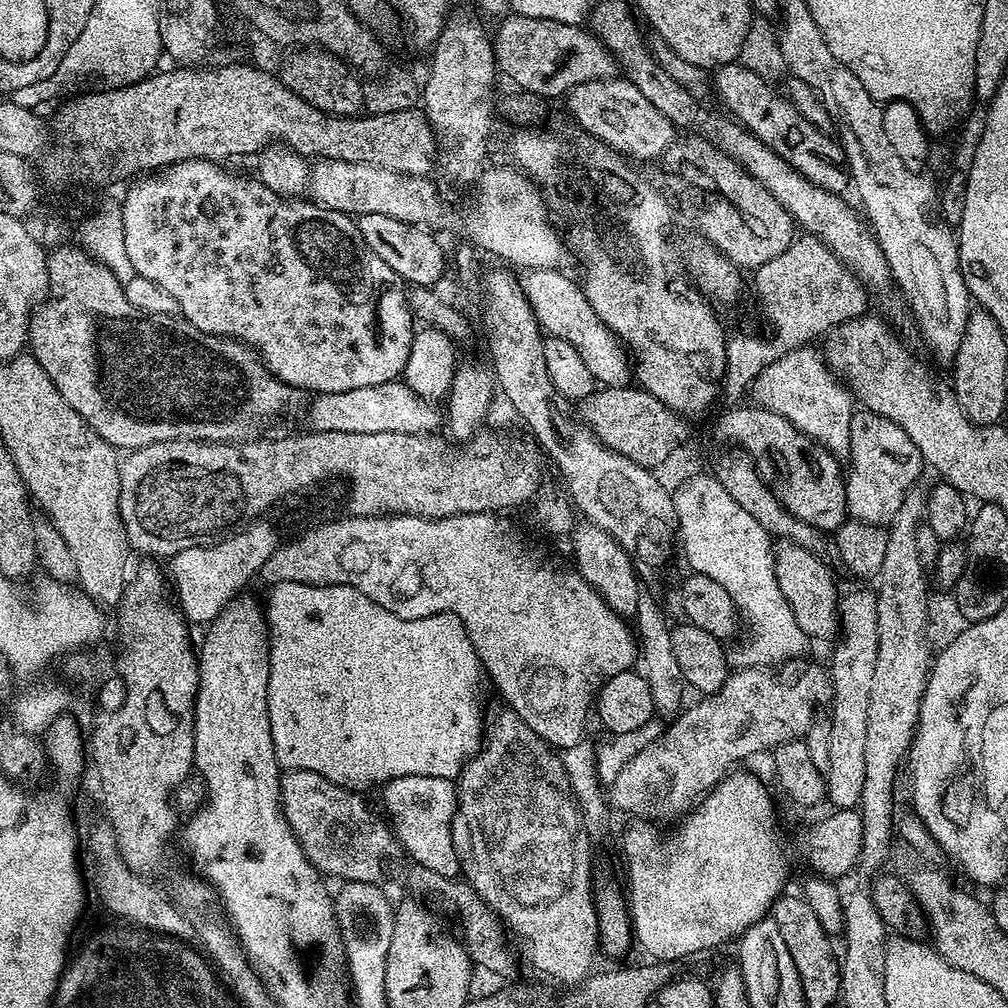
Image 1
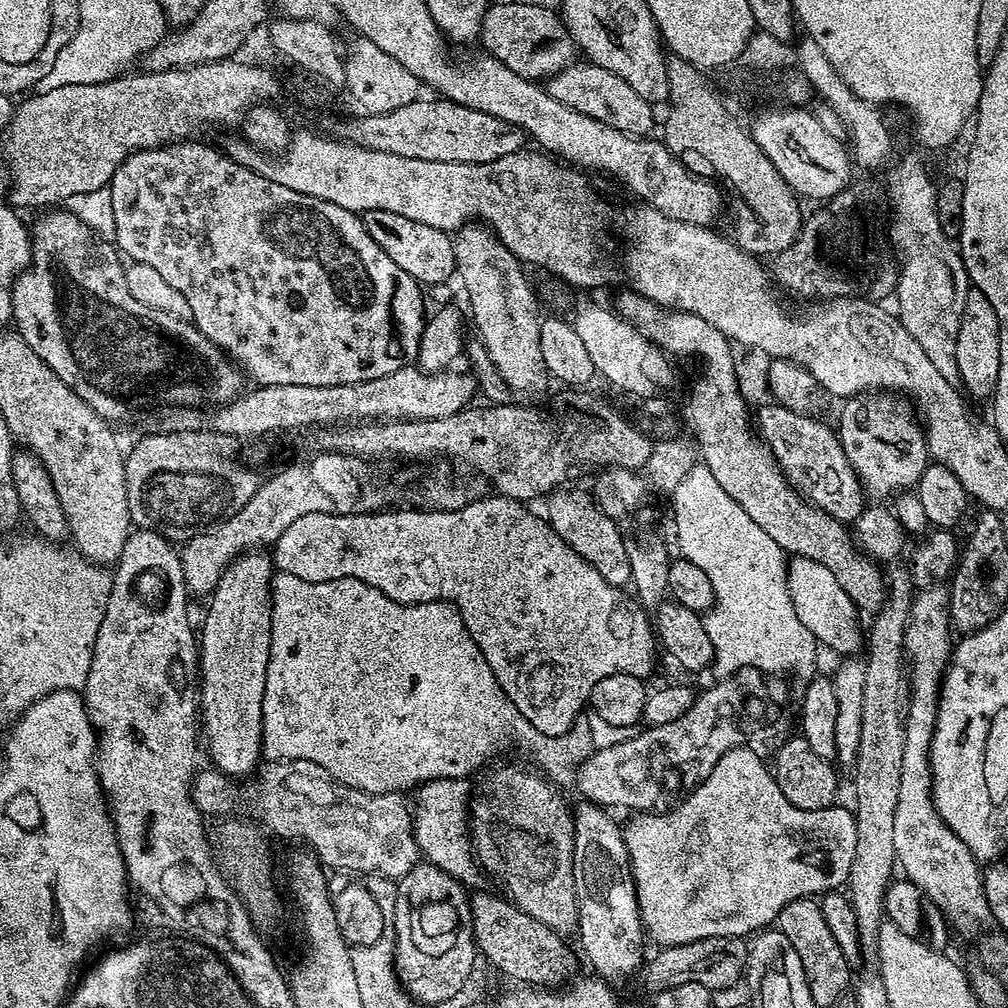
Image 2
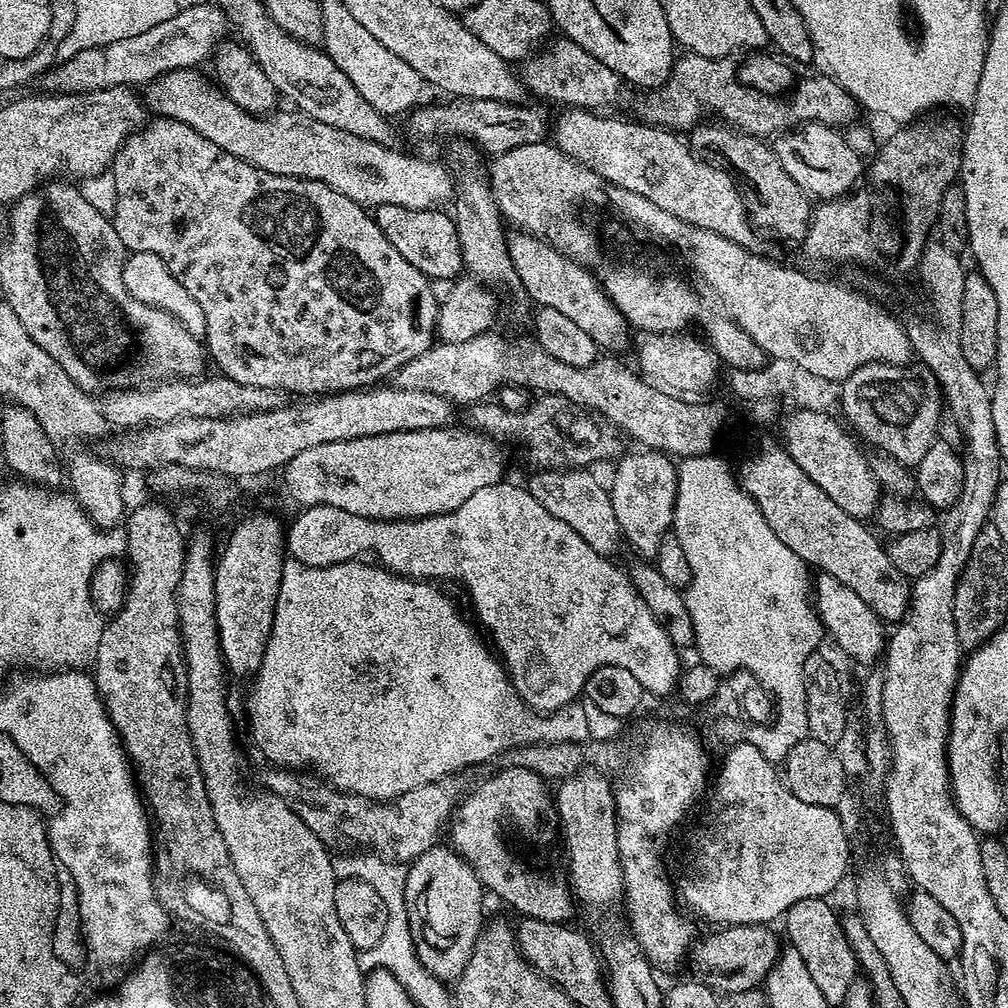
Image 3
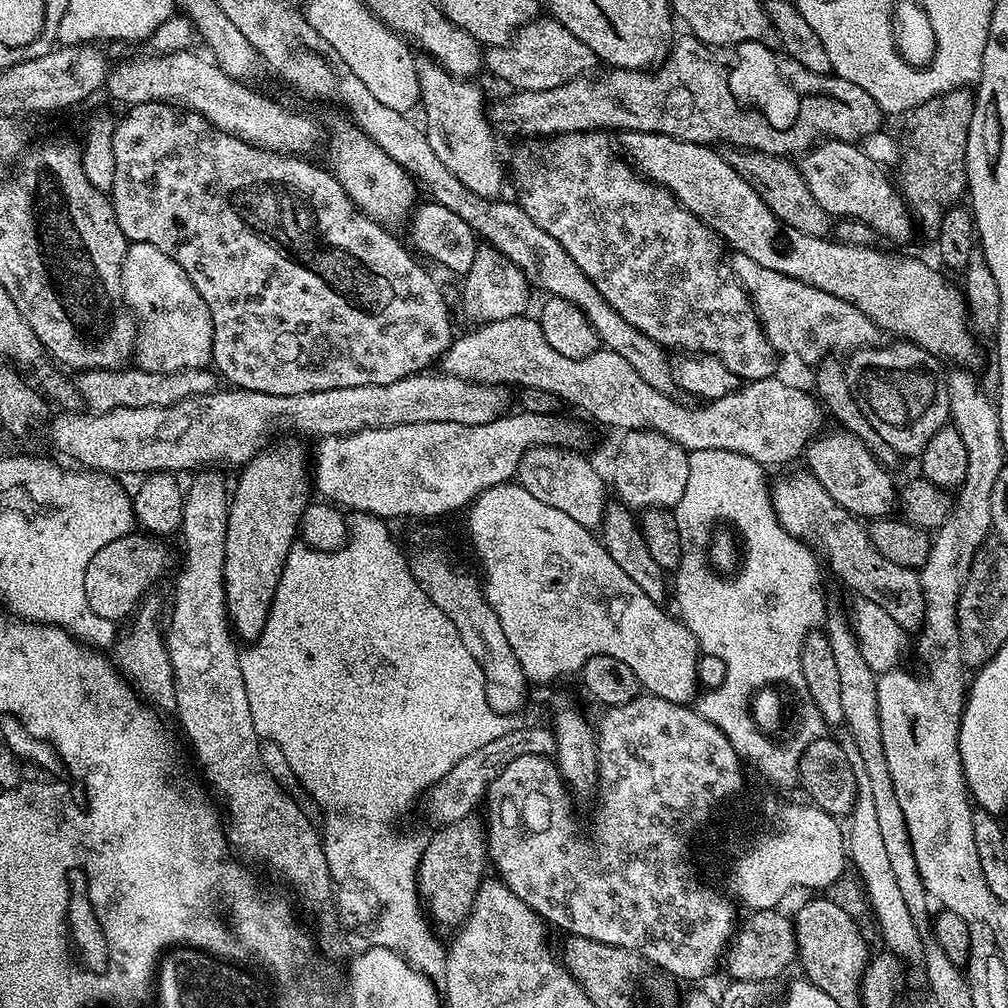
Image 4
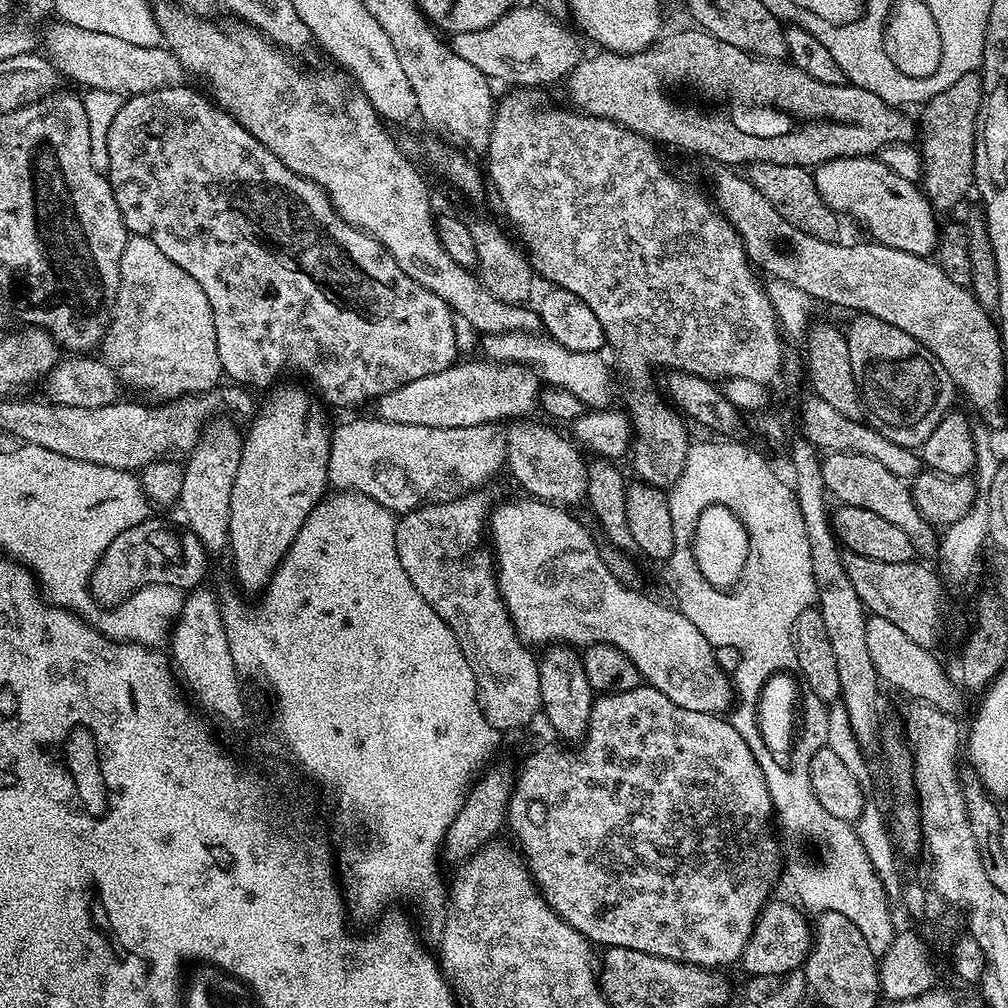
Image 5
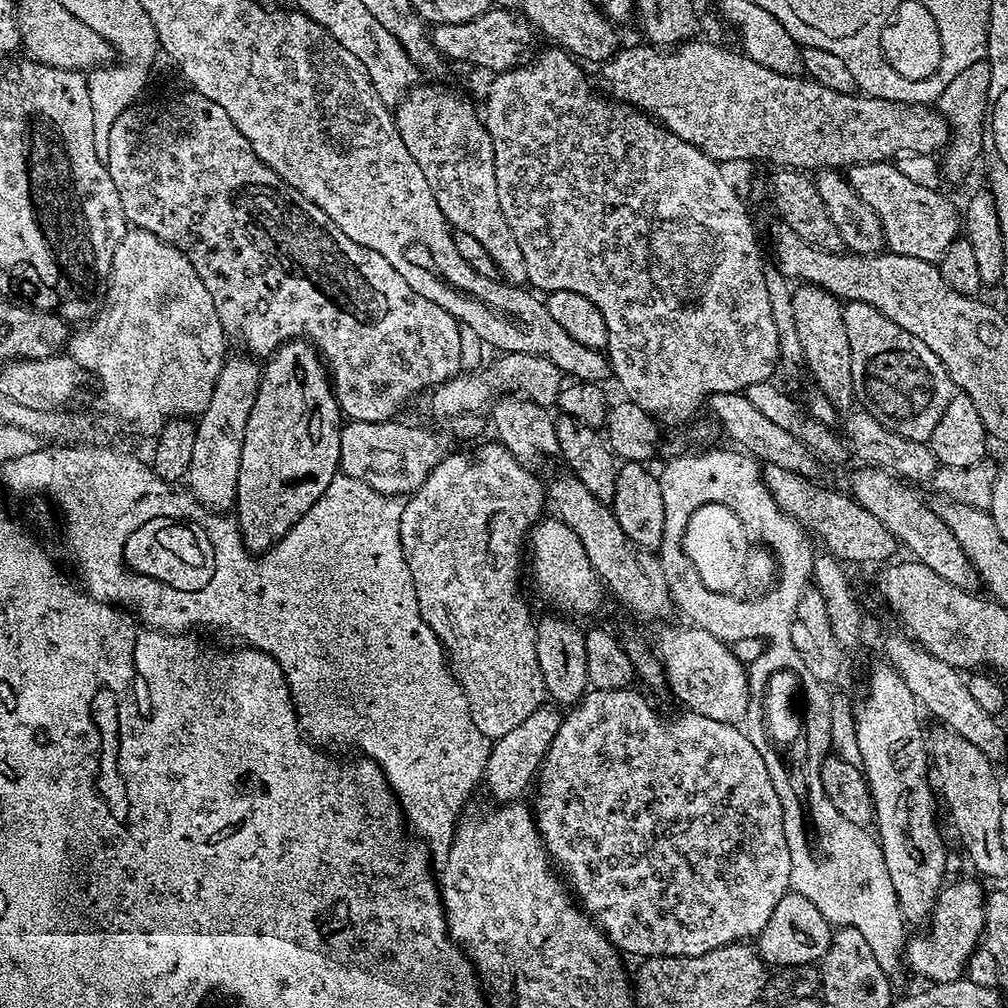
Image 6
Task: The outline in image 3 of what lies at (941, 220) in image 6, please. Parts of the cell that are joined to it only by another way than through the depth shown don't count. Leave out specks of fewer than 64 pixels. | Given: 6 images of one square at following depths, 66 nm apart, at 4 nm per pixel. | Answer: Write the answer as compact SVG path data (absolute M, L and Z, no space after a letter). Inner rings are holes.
M802 124L795 130L777 135L774 147L778 154L778 162L782 162L790 178L802 186L809 197L817 201L834 200L847 196L853 191L856 179L861 179L862 158L847 145L844 132L830 124Z

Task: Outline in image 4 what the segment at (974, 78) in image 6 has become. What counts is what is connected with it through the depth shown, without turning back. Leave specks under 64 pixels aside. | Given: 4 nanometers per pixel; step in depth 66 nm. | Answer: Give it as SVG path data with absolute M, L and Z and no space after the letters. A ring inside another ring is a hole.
M955 88L922 102L903 117L904 137L899 137L898 140L898 170L900 170L898 187L901 196L908 201L908 211L912 213L919 231L921 228L930 238L938 236L939 224L942 222L943 216L948 210L959 205L965 195L968 186L968 175L964 169L966 166L966 142L975 105L975 95L968 88Z

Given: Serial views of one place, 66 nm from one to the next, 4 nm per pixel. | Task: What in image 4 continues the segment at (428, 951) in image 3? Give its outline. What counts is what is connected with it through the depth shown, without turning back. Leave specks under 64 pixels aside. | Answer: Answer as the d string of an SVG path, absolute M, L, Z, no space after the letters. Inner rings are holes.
M473 814L439 827L423 845L420 853L420 869L416 872L416 889L427 911L444 924L459 926L464 923L476 901L476 892L482 887L480 875L484 864L489 863L486 824L479 815Z

